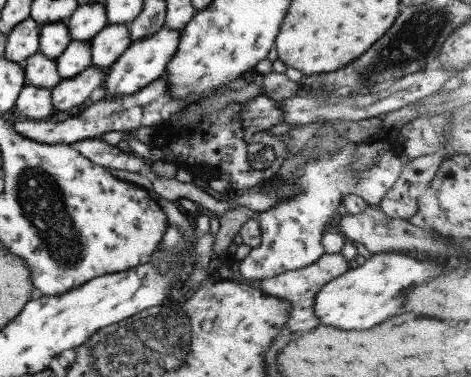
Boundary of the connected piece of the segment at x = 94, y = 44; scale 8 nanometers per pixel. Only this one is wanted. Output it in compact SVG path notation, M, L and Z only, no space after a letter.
M106 24L89 42L91 64L108 69L131 43L128 38L128 25Z

